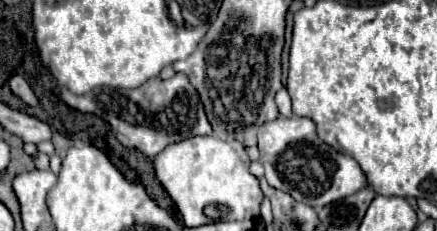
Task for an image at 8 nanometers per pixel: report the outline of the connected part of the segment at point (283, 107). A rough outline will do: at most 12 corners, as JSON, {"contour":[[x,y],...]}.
{"contour":[[285,87],[277,91],[275,103],[283,117],[291,115],[291,97]]}

